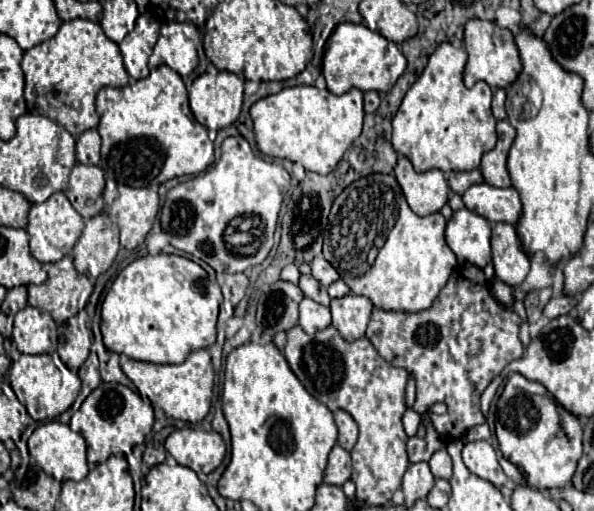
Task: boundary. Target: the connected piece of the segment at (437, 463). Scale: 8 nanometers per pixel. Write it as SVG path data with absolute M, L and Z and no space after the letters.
M446 448L436 450L432 454L432 458L428 460L428 464L430 464L430 470L432 470L434 478L450 478L452 476L452 458L446 452Z

